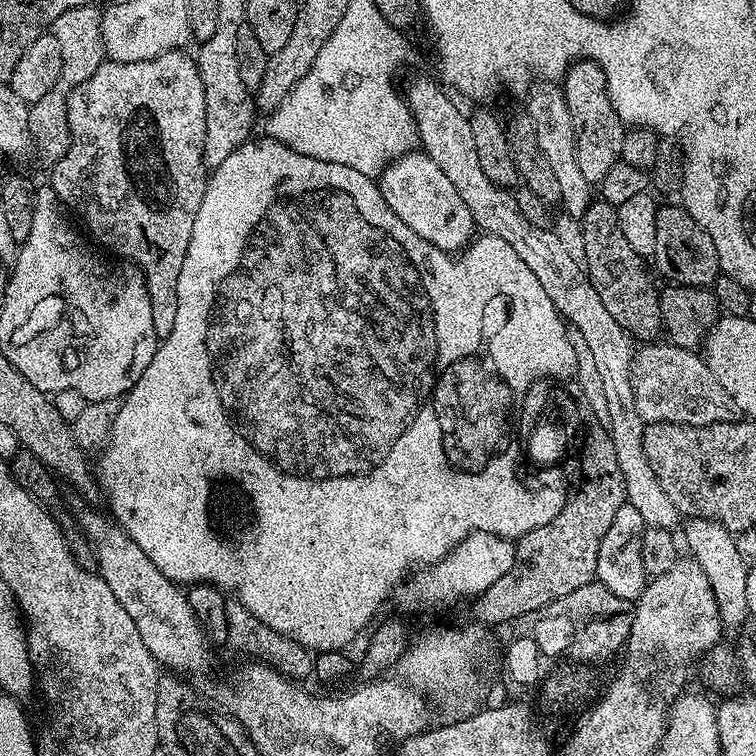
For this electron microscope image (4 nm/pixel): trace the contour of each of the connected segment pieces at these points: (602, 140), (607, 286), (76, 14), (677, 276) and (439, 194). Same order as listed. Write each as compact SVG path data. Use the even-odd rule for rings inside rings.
M577 60L563 76L562 87L566 106L570 106L570 118L574 122L578 166L592 185L599 185L600 180L606 178L610 166L614 166L621 159L622 138L626 126L620 121L610 102L606 74L597 66L595 60Z
M596 198L593 199L592 203L589 204L586 211L584 211L584 215L579 217L578 224L580 224L580 240L584 243L584 256L582 255L582 263L588 273L588 277L590 278L590 282L594 286L594 290L598 290L598 298L602 298L602 303L605 304L606 309L610 312L610 315L616 322L618 322L619 326L624 328L624 331L628 333L628 335L637 340L644 340L640 342L648 342L653 338L659 337L656 335L661 335L662 325L660 323L660 292L658 291L658 287L656 288L656 284L652 281L653 273L650 271L648 273L648 268L646 265L645 257L640 256L635 252L632 247L630 247L630 242L626 239L626 234L622 234L622 225L618 223L618 207L617 205L611 204L610 202L606 202L605 200Z
M99 7L71 8L58 18L50 29L50 35L58 38L58 46L62 46L62 74L58 74L58 82L38 102L30 106L28 117L32 123L32 142L34 152L40 155L40 160L45 166L58 163L62 154L70 146L70 122L66 122L66 106L72 93L98 66L103 64L106 57L104 54L104 43L102 42L102 30L100 29L100 17L102 15Z
M679 203L657 207L658 230L656 232L654 250L656 255L655 271L668 279L673 285L681 288L706 288L712 285L716 277L721 275L718 262L718 250L714 250L714 242L710 242L710 234L690 218L690 214Z
M422 150L407 152L388 165L380 173L378 183L382 198L386 198L386 206L390 206L390 210L394 210L394 214L398 214L398 218L402 218L402 222L406 222L406 226L418 234L418 238L426 238L430 246L456 254L472 243L477 226L470 209L466 202L462 202L458 190L454 190L450 178L442 174L438 162L434 162L434 158Z

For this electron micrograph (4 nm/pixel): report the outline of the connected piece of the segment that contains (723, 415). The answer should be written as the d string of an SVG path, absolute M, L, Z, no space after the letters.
M652 342L635 353L631 376L637 414L648 424L685 424L710 426L741 419L734 398L722 390L722 382L710 374L708 364L699 351L679 348L671 342Z

